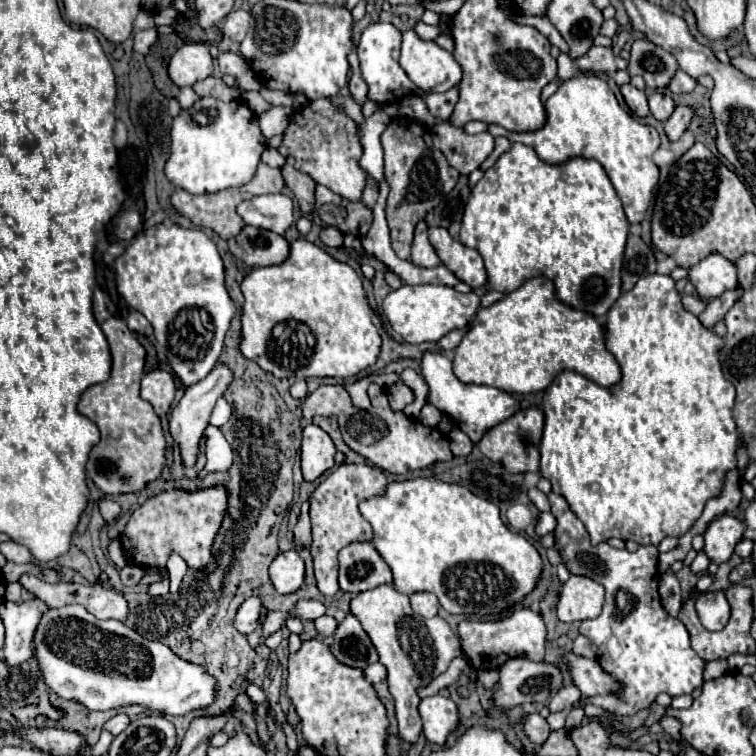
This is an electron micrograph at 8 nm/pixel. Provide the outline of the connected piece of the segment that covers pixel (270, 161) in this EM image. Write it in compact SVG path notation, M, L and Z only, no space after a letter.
M268 146L268 148L264 150L264 154L262 154L262 162L266 162L268 166L276 166L276 168L280 168L280 166L286 162L286 158L282 158L280 152L278 152L276 148Z

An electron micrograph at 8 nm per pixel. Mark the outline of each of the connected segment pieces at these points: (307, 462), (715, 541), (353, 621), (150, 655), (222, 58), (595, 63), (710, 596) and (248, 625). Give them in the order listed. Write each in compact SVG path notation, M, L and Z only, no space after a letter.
M308 424L302 430L302 474L304 480L316 480L320 474L334 466L334 442L332 438L316 424Z
M722 514L716 520L712 520L704 532L704 552L708 554L708 558L712 562L726 562L732 552L734 546L744 538L744 522L730 516L730 514Z
M348 614L344 622L340 622L338 630L334 632L332 652L340 662L362 670L378 660L378 652L374 644L370 642L368 634L360 626L358 618L352 614Z
M68 604L46 612L38 624L34 636L34 654L40 660L40 670L46 684L64 700L76 700L90 710L110 710L130 704L154 708L162 714L188 714L198 708L206 708L214 700L216 682L200 666L178 658L168 646L142 638L136 630L124 626L118 620L98 620L80 604Z
M224 52L218 56L218 66L222 74L232 76L240 90L260 90L262 84L258 76L254 76L254 70L246 64L246 60L236 52Z
M598 36L594 40L596 46L592 46L582 58L576 60L576 64L582 70L592 70L592 72L615 72L616 70L625 70L628 62L621 57L615 57L612 54L612 40L608 36Z
M706 592L700 596L696 600L696 612L708 630L722 630L730 618L730 606L722 592Z
M248 598L244 600L240 606L238 606L238 612L234 616L234 626L238 628L238 632L242 634L250 634L258 628L258 622L260 622L260 600L258 598Z

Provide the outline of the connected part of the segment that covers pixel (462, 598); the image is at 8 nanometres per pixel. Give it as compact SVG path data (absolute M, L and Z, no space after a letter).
M432 478L390 482L384 496L374 496L360 504L362 516L372 524L372 544L394 574L398 592L434 592L442 608L450 614L498 618L514 604L522 602L536 586L544 570L538 550L522 536L512 532L500 518L500 508L490 500L478 498L460 484L446 484Z

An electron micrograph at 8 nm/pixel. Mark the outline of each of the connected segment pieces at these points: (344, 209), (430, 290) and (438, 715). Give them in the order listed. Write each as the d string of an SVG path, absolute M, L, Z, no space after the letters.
M316 186L316 214L326 222L326 226L336 226L344 234L366 236L372 224L372 210L366 208L360 200L350 202L326 186Z
M402 284L398 290L392 290L382 304L384 316L392 324L394 332L400 334L402 340L408 344L436 342L446 332L454 328L464 328L472 320L478 308L480 308L480 298L474 292L460 294L454 288L442 284L420 284L420 286Z
M438 694L430 698L422 698L418 710L424 722L424 736L428 738L428 742L446 746L450 732L454 732L460 726L456 704L450 698Z

